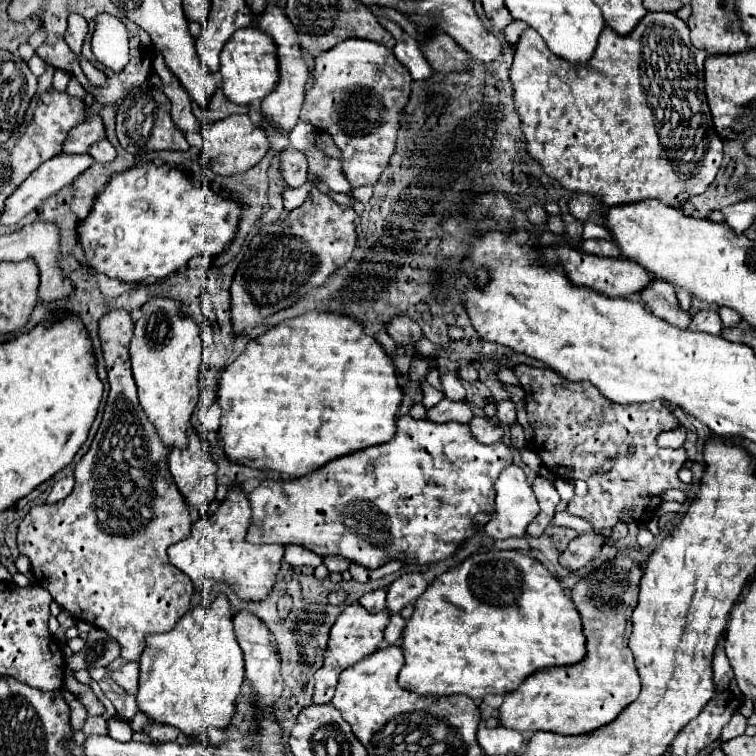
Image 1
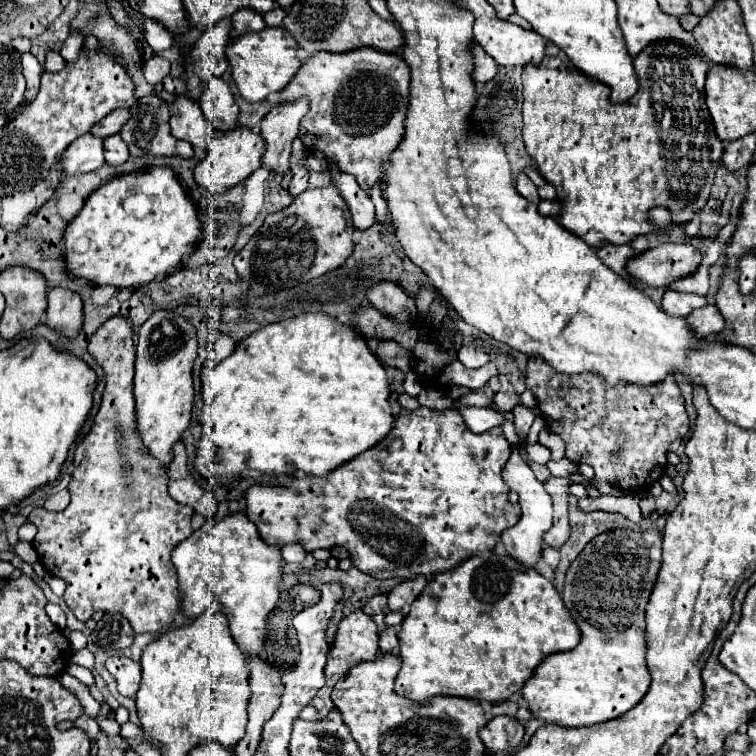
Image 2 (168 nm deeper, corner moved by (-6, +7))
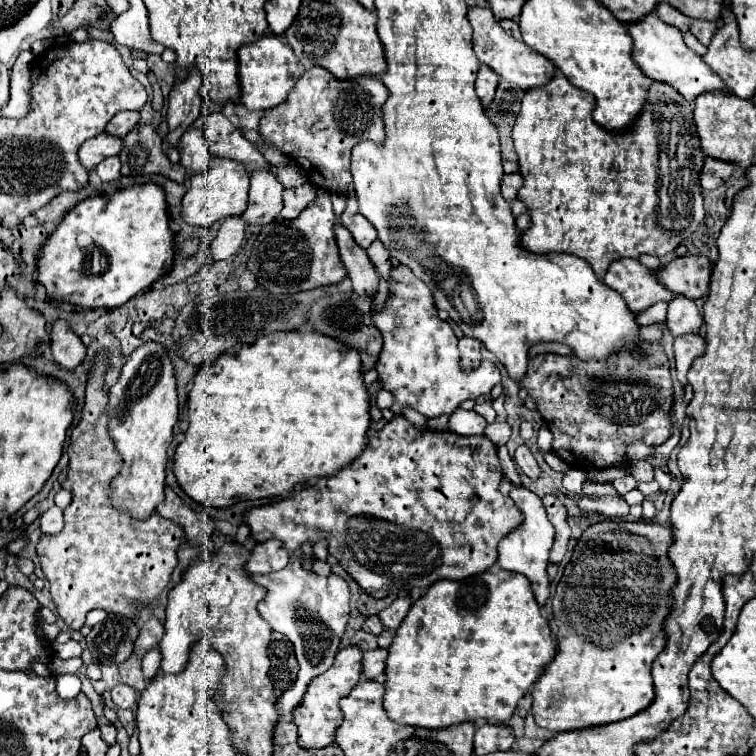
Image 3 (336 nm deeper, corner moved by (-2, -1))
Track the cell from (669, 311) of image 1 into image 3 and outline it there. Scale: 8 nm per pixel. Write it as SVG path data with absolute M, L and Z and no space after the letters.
M677 295L669 303L667 313L667 329L671 335L679 337L685 333L699 333L701 329L701 315L695 307L695 303L683 295Z

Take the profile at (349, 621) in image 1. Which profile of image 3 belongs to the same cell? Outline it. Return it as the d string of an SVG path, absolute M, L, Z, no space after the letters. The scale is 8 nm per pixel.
M345 647L337 653L335 663L323 675L311 681L307 693L303 695L303 701L293 711L293 723L299 729L299 745L303 749L323 749L333 743L335 731L343 719L339 709L339 699L347 697L349 691L357 685L361 677L361 659L363 653L357 647Z

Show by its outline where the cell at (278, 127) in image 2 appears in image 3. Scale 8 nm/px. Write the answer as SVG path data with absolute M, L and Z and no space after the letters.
M255 171L251 175L249 203L241 215L243 221L247 225L267 225L275 221L283 207L281 193L283 185L273 171Z

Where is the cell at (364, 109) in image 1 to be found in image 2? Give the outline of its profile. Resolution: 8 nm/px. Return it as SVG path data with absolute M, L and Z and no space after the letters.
M359 47L347 55L321 51L301 65L289 87L279 93L279 101L295 101L303 95L311 99L311 109L299 127L299 139L309 151L323 151L367 191L381 179L383 163L403 139L409 85L411 69L399 53L375 51L375 47Z

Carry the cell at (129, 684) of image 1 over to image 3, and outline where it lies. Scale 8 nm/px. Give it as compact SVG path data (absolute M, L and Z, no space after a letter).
M117 685L111 693L111 699L117 705L117 709L131 709L135 705L135 691L127 685Z

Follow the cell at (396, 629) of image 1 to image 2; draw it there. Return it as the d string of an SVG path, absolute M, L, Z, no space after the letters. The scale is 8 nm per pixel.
M387 627L387 629L381 633L381 639L379 639L379 651L381 651L381 653L395 653L397 647L399 647L397 627Z

